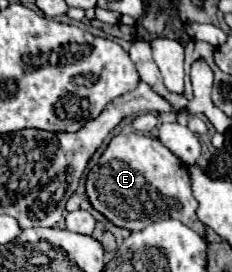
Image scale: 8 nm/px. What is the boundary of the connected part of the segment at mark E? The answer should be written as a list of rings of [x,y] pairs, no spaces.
[[[137,133],[117,135],[109,141],[99,161],[87,173],[85,193],[93,209],[97,209],[117,227],[143,231],[153,221],[171,217],[197,231],[203,239],[207,237],[207,227],[195,213],[197,201],[191,193],[189,167],[179,163],[173,153],[167,153],[163,145],[157,147],[151,143],[137,143]]]

